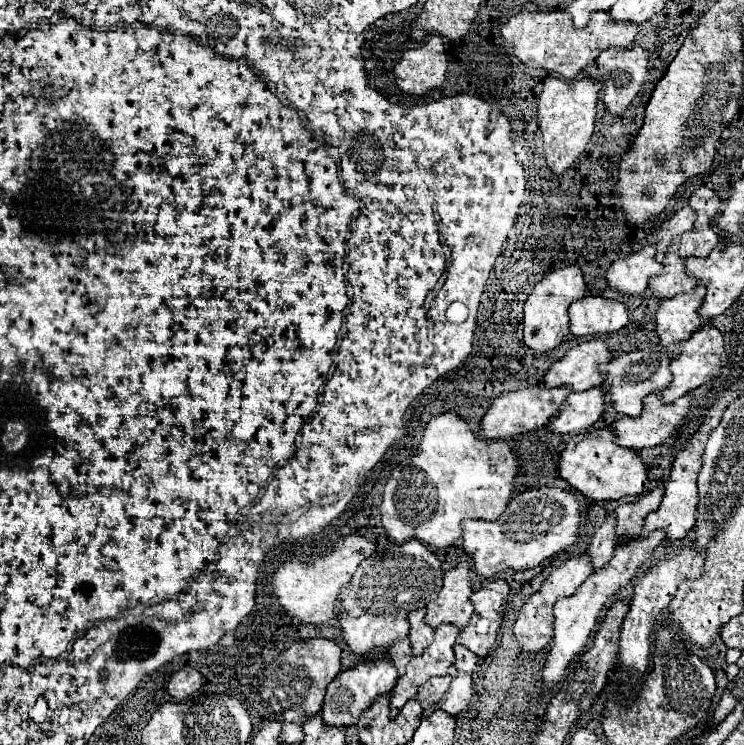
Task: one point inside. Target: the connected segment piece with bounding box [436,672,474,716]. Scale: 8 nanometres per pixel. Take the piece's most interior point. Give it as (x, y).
(456, 699)

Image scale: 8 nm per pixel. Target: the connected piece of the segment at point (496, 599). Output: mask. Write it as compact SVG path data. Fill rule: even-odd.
M492 580L474 592L474 654L486 656L494 646L500 624L502 606L508 596L508 584L504 580Z

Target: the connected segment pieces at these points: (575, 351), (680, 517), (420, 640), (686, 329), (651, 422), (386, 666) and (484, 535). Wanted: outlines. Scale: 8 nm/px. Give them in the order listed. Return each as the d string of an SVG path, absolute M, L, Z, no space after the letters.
M590 338L574 348L570 348L558 362L550 366L544 374L544 384L548 388L568 386L572 392L584 392L596 386L602 386L602 374L598 372L600 364L610 360L606 344L598 338Z
M712 408L707 412L707 415L702 422L702 426L698 428L696 434L692 436L689 442L684 446L684 450L677 453L672 462L672 468L670 468L670 476L668 476L668 482L666 482L666 492L664 492L664 500L660 504L660 508L656 512L652 512L646 522L644 522L644 530L642 530L642 538L646 534L650 534L652 530L666 530L666 542L670 544L678 544L690 530L692 526L696 524L696 506L698 506L698 486L696 486L696 480L698 480L698 472L702 468L702 455L704 451L704 445L706 444L710 432L712 432L717 426L717 418L712 418Z
M420 608L420 610L410 612L410 618L408 618L410 620L408 640L410 640L410 648L412 648L414 656L420 656L434 640L434 630L426 626L424 616L426 616L426 608Z
M698 284L692 292L662 300L656 312L656 334L672 354L678 354L678 342L690 338L690 334L700 328L698 306L702 304L704 296L706 288Z
M650 394L644 398L644 410L642 410L642 416L638 418L626 418L626 416L620 416L616 418L616 422L612 424L612 430L614 430L614 436L616 436L616 444L622 446L622 448L630 448L630 450L642 450L646 446L658 446L658 444L664 444L676 426L682 424L682 420L686 418L688 410L690 410L690 396L682 396L678 398L676 402L672 404L664 404L660 400L660 394Z
M380 658L378 662L362 662L358 666L354 666L352 670L340 672L334 682L328 686L326 696L324 696L324 706L322 706L322 720L326 726L340 726L340 728L348 728L354 726L360 718L360 714L364 710L368 710L378 696L392 692L394 684L396 684L398 672L394 670L394 664L390 662L390 658Z
M534 488L522 494L514 494L504 514L494 520L464 520L462 522L462 544L460 548L472 558L474 572L490 578L504 570L528 570L538 566L542 560L566 550L578 534L580 512L576 496L568 490L558 488Z

